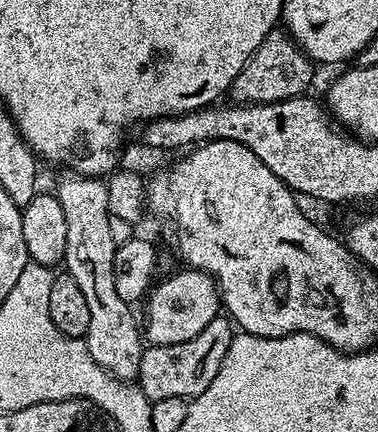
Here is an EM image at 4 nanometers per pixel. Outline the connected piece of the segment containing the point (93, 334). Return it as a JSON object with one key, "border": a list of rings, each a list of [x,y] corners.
{"border":[[[65,174],[55,194],[67,218],[67,250],[63,261],[64,271],[79,282],[87,298],[91,323],[83,337],[91,358],[110,376],[120,381],[136,381],[143,351],[143,332],[139,320],[133,317],[134,309],[115,291],[115,250],[112,241],[108,210],[108,186],[104,179],[95,176]]]}

